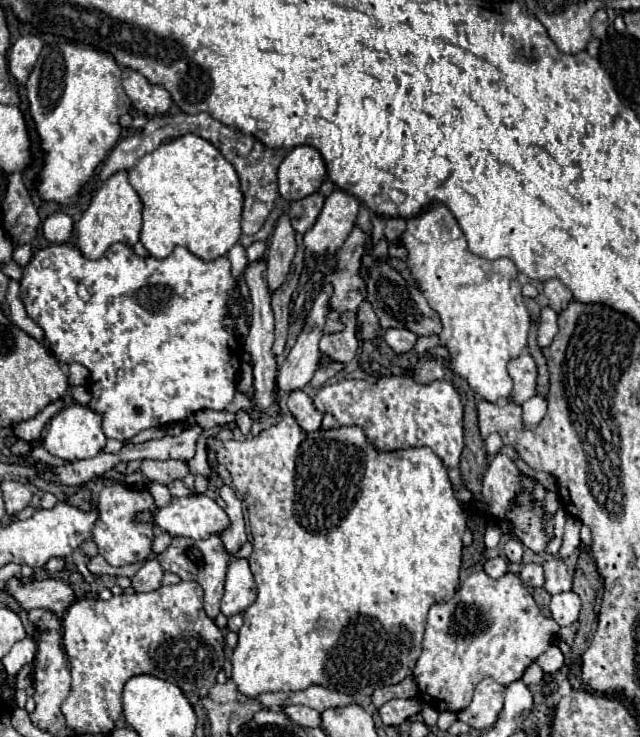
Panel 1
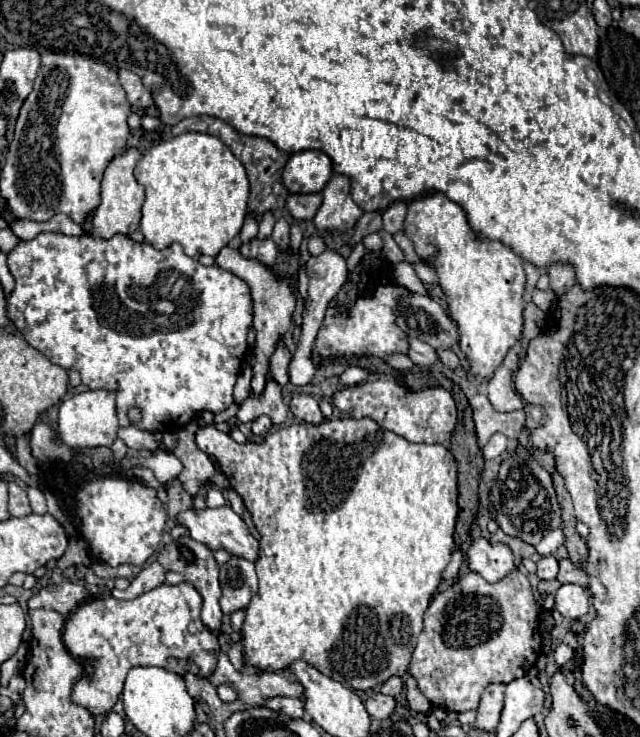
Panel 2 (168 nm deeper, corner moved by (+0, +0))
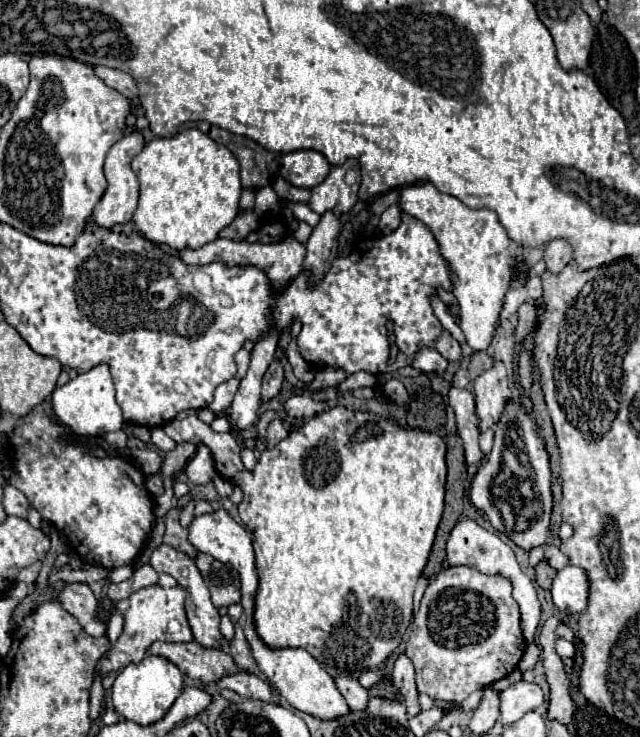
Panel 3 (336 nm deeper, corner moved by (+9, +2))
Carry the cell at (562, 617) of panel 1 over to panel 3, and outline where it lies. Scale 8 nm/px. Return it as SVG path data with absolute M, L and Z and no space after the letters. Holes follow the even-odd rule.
M565 566L557 572L551 586L553 602L559 610L579 614L587 608L587 580L585 572L577 566Z

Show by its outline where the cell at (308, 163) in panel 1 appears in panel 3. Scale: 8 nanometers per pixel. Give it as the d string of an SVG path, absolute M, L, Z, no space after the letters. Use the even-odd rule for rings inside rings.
M297 150L281 158L279 174L289 184L299 188L315 188L329 174L331 164L321 152L315 150Z

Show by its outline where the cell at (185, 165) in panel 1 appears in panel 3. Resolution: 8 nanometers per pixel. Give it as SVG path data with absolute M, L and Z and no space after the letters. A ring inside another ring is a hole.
M197 128L181 130L171 138L153 138L131 162L139 178L139 206L133 222L139 232L173 250L195 250L213 242L239 212L239 162L223 146Z

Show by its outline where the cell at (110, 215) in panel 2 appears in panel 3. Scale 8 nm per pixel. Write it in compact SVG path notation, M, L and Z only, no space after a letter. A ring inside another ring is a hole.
M131 132L131 134L123 136L117 144L113 144L113 148L109 150L109 154L105 158L105 166L103 166L103 172L107 178L107 190L93 210L93 220L101 228L113 228L115 224L127 224L133 218L133 212L135 212L137 200L139 200L139 182L129 164L133 160L133 156L141 152L143 144L145 144L143 136L139 132Z

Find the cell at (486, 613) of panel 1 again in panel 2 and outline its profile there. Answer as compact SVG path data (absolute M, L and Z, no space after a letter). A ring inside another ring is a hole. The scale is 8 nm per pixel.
M512 570L494 584L476 572L468 572L430 600L410 674L434 706L450 712L476 708L488 684L508 684L526 676L536 664L542 650L538 616L530 582L520 570Z

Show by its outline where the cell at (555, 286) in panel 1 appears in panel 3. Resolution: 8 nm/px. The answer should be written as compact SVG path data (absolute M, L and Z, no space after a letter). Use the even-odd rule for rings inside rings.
M553 240L551 244L545 246L545 264L547 270L553 274L559 274L569 262L573 260L573 250L565 240Z

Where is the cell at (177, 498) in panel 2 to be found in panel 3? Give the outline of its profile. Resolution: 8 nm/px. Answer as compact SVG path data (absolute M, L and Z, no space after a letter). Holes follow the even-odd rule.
M171 508L167 512L163 542L165 544L173 544L173 548L181 548L181 552L185 552L191 558L195 558L195 548L189 544L189 540L187 540L187 528L181 528L179 516L181 516L181 508Z

